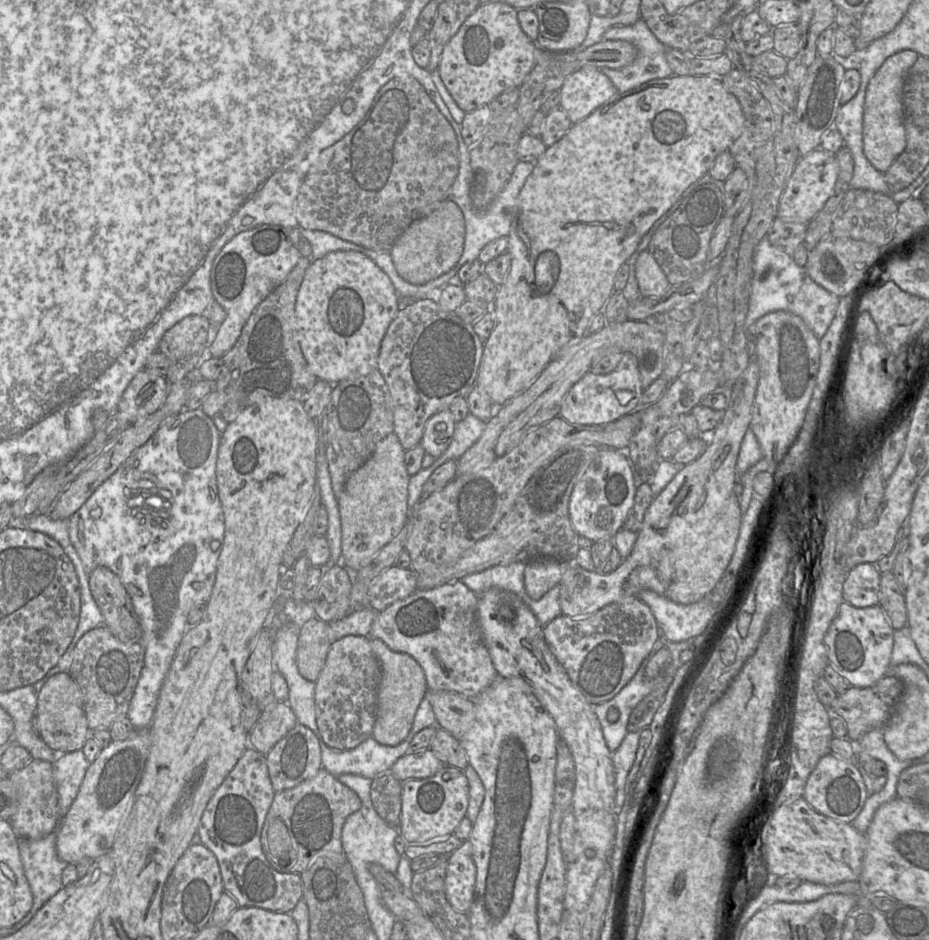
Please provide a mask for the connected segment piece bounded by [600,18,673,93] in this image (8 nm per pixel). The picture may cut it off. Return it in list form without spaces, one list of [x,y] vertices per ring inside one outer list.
[[[642,18],[630,26],[613,26],[609,28],[604,33],[603,40],[625,40],[633,44],[637,50],[635,60],[627,66],[617,69],[600,68],[612,81],[619,93],[625,93],[653,79],[666,78],[673,75],[673,71],[666,60],[668,48],[656,38]]]

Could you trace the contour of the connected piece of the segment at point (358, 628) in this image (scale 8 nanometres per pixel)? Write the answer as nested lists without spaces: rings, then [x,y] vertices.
[[[372,608],[355,611],[335,622],[329,622],[330,642],[333,644],[345,636],[370,637],[373,621],[378,612]]]

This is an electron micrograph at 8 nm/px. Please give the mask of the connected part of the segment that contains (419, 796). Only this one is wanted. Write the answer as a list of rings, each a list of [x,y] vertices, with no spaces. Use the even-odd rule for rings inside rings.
[[[443,766],[435,775],[406,781],[402,789],[402,810],[399,834],[410,844],[438,840],[454,834],[469,803],[469,784],[464,770]]]

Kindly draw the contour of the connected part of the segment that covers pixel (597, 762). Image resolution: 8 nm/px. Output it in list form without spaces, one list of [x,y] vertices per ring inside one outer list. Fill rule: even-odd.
[[[491,588],[478,595],[477,619],[484,643],[490,654],[498,676],[508,679],[522,679],[553,719],[560,739],[568,746],[575,763],[575,786],[571,810],[576,824],[575,860],[567,863],[566,893],[564,908],[572,913],[583,914],[588,907],[597,879],[606,867],[616,835],[616,786],[613,758],[604,740],[601,725],[591,704],[585,699],[569,679],[566,671],[550,651],[543,627],[529,607],[514,593]]]

